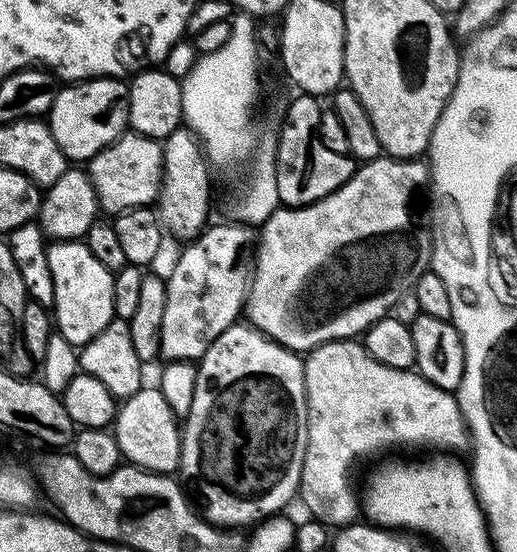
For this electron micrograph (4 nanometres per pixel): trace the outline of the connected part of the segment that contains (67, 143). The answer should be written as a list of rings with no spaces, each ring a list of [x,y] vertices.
[[[99,78],[71,83],[63,87],[54,98],[48,113],[48,123],[56,146],[65,154],[67,161],[88,162],[97,152],[114,143],[127,131],[127,85],[118,78]]]

